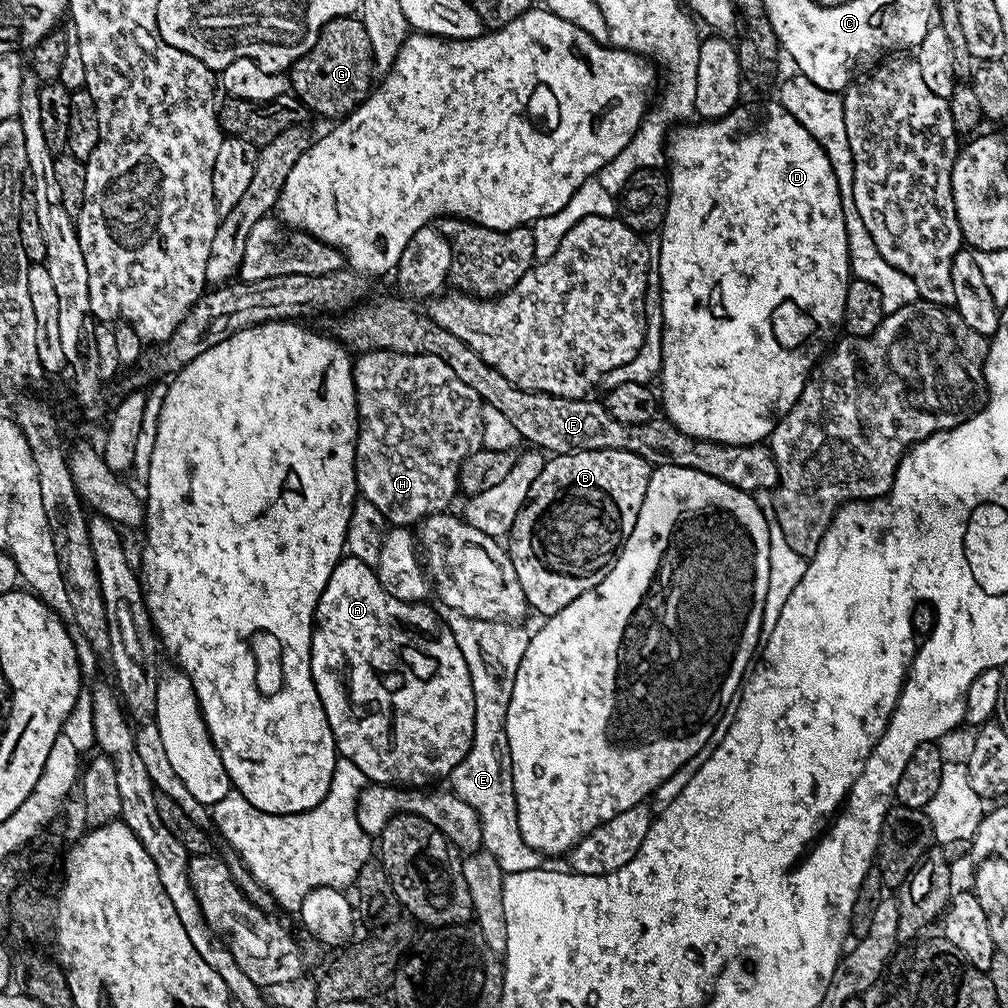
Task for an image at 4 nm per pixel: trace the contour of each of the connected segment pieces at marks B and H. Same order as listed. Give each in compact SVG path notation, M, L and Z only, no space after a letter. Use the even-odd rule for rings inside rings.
M603 448L589 452L566 452L545 459L542 474L538 474L538 478L534 478L534 486L530 486L530 494L526 498L522 510L518 510L518 518L514 518L514 526L506 540L508 557L514 562L514 574L518 574L522 594L526 594L526 602L533 613L541 612L541 617L544 618L558 614L558 610L570 606L570 602L574 602L574 598L594 590L598 586L598 582L602 582L602 578L606 578L620 549L624 547L625 538L630 534L630 530L634 530L634 522L638 522L638 510L642 510L642 498L646 498L646 486L652 477L652 470L653 465L638 458L638 454L630 454L626 450Z
M381 348L377 352L361 352L355 357L352 366L352 377L356 387L356 409L360 419L360 429L356 435L356 486L359 495L365 500L374 502L378 510L382 510L385 521L392 526L416 526L421 520L433 516L436 512L443 512L455 496L458 496L458 474L460 463L470 453L481 447L484 423L482 422L482 401L474 389L466 386L442 358L430 354L402 354L401 352L387 352Z

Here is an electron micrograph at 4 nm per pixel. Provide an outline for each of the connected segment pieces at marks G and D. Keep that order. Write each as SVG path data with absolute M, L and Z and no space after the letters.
M336 16L322 29L308 55L292 64L290 92L309 113L317 112L336 122L352 113L368 97L374 87L372 76L372 51L364 21L356 16Z
M779 102L772 104L747 104L741 103L730 114L726 114L721 120L710 120L707 122L688 122L683 126L676 126L671 129L666 143L667 163L671 166L670 179L668 181L668 209L664 219L664 227L659 229L660 236L660 301L662 302L662 318L664 319L664 333L662 334L662 366L658 377L658 400L662 405L663 415L678 430L684 434L690 434L699 440L709 440L710 442L722 442L723 444L759 444L767 441L771 437L774 422L791 410L794 402L802 394L806 386L808 377L812 374L812 369L816 367L818 361L825 355L826 349L833 343L834 337L841 331L844 323L844 311L846 310L846 290L850 279L850 269L848 266L848 239L846 238L846 218L842 210L842 194L838 190L838 178L834 176L834 166L830 166L830 158L826 158L826 150L818 146L814 134L790 114Z

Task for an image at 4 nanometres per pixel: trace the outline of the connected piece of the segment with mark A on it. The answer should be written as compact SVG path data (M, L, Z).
M345 555L334 566L334 570L330 574L330 582L326 582L326 590L322 590L322 598L318 598L318 606L316 607L316 623L312 630L312 677L314 678L314 686L318 690L318 698L322 698L322 710L326 710L326 718L330 722L330 730L334 734L334 742L336 743L336 751L341 757L350 762L354 762L354 766L358 766L358 770L362 770L365 781L374 784L387 784L389 786L424 786L427 780L436 780L439 776L451 777L455 773L458 762L462 762L462 758L466 758L466 754L472 745L474 738L474 686L470 678L470 670L466 666L466 658L462 658L462 652L458 650L458 642L454 642L454 634L450 634L447 623L443 619L436 617L436 612L424 602L413 602L411 600L399 600L394 598L394 594L390 594L383 586L380 585L380 579L376 577L373 565L364 564L358 558Z

